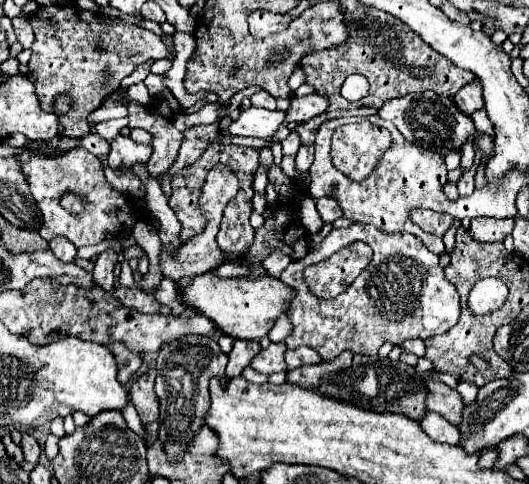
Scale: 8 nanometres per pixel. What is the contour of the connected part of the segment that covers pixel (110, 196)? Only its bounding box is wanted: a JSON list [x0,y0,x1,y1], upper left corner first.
[20,148,146,248]

